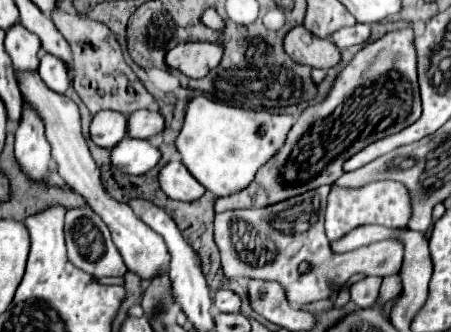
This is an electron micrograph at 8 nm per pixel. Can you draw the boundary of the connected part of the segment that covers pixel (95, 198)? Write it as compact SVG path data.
M20 71L20 73L16 73L16 79L18 79L18 87L20 87L26 107L34 109L40 115L40 119L44 121L46 139L52 145L52 159L58 165L60 177L66 181L66 185L70 189L80 193L86 199L86 205L96 215L100 215L102 221L108 225L108 229L112 233L112 241L118 247L120 255L124 257L126 267L142 279L154 279L158 275L158 271L166 263L170 263L170 253L166 249L166 243L162 241L162 237L156 231L152 231L146 223L142 223L138 217L134 217L134 211L130 209L128 203L120 203L106 193L102 179L100 179L100 169L88 151L86 139L82 137L80 113L78 113L76 103L72 99L68 99L66 95L50 91L44 85L44 81L40 79L38 71Z

